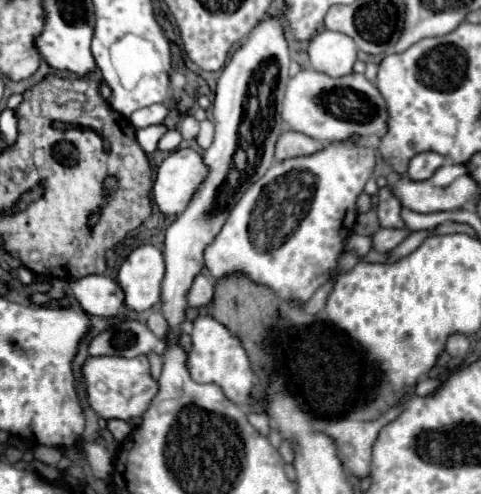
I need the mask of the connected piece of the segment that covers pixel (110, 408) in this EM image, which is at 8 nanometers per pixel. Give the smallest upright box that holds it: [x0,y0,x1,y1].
[81,357,157,421]

